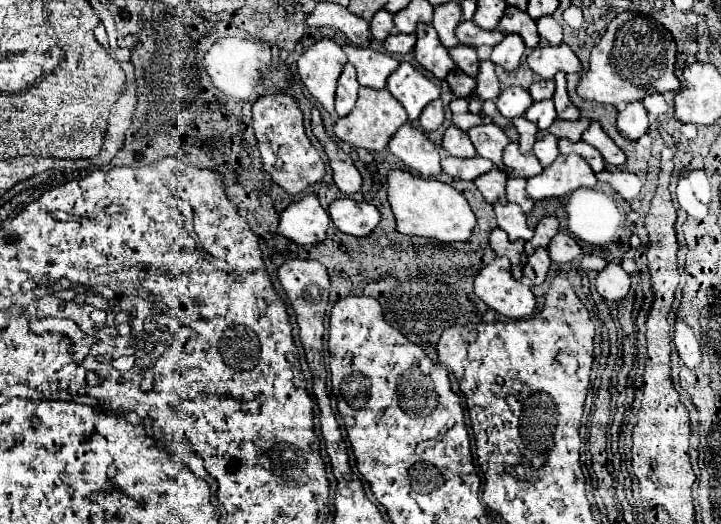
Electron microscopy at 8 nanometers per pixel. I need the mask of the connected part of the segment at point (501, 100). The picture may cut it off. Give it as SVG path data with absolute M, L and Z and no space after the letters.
M515 86L515 88L505 88L495 100L495 104L497 104L497 110L505 118L515 118L515 116L525 114L525 110L533 104L533 98L527 90Z

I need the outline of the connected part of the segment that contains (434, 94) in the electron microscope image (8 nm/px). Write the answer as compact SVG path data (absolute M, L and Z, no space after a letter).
M401 62L397 70L393 70L385 88L403 104L411 122L419 118L419 114L431 100L439 98L437 86L409 62Z

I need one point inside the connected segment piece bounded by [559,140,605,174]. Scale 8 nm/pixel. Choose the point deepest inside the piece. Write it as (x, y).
(592, 157)

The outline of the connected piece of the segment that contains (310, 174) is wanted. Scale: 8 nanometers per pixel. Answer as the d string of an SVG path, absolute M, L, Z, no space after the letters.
M283 92L259 98L253 104L253 130L265 172L285 192L299 194L307 186L319 182L325 176L325 166L321 162L321 156L317 154L317 150L313 148L311 140L305 134L301 110L289 94Z

